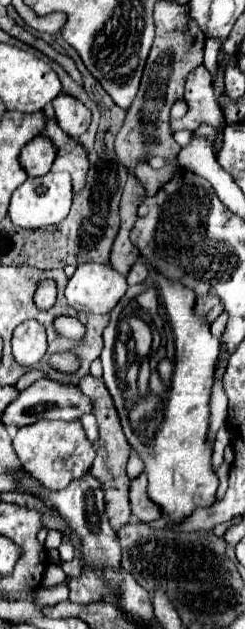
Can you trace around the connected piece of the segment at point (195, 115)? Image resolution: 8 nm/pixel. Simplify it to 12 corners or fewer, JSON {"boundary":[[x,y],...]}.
{"boundary":[[203,65],[189,73],[189,111],[170,119],[171,131],[195,131],[201,123],[225,125],[213,97],[211,73]]}

